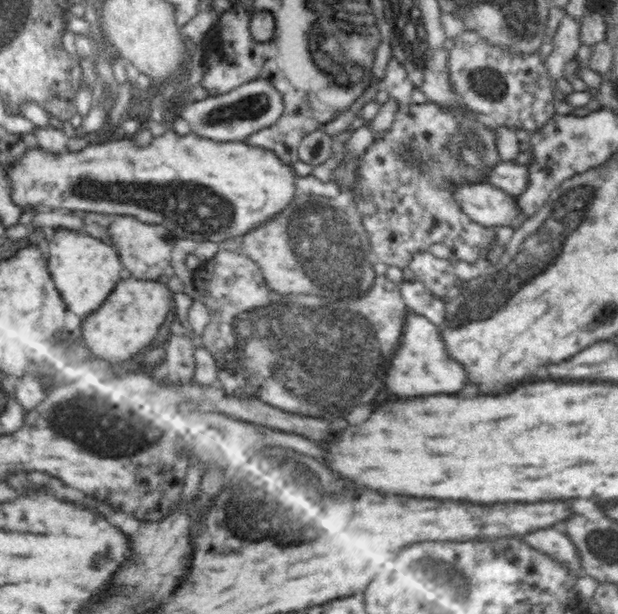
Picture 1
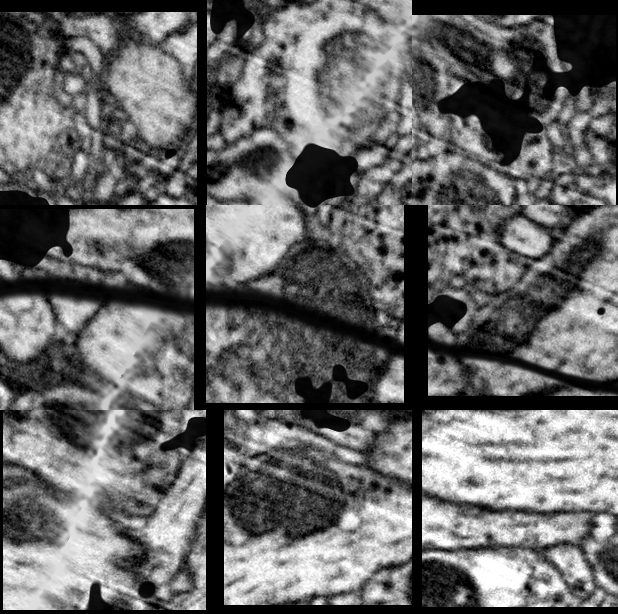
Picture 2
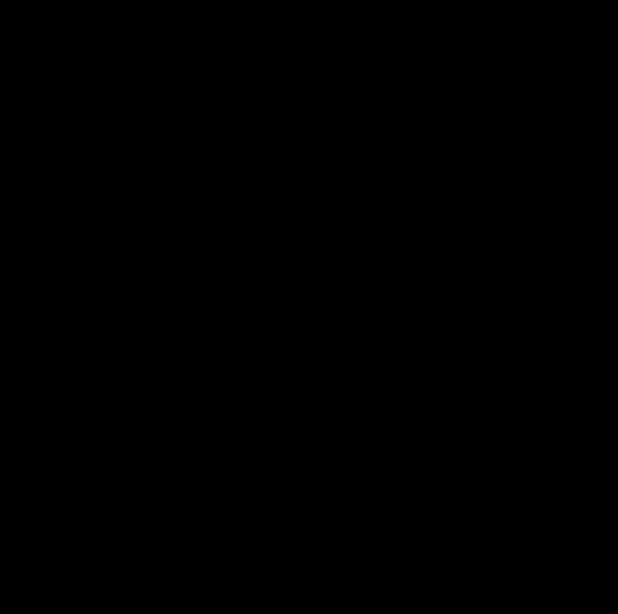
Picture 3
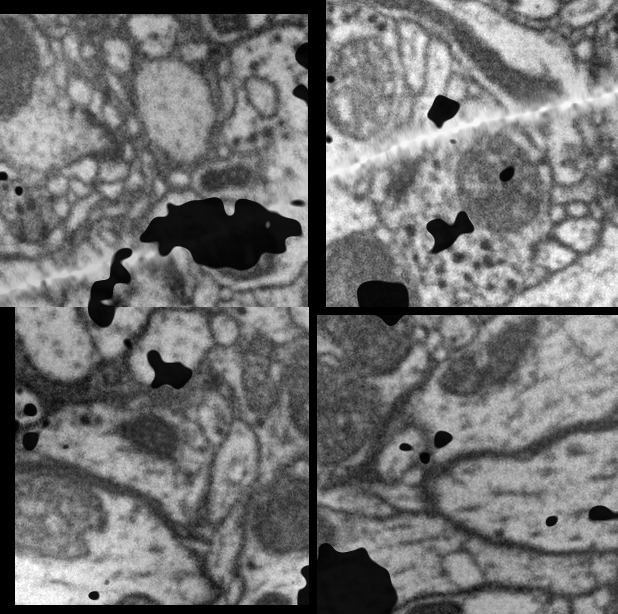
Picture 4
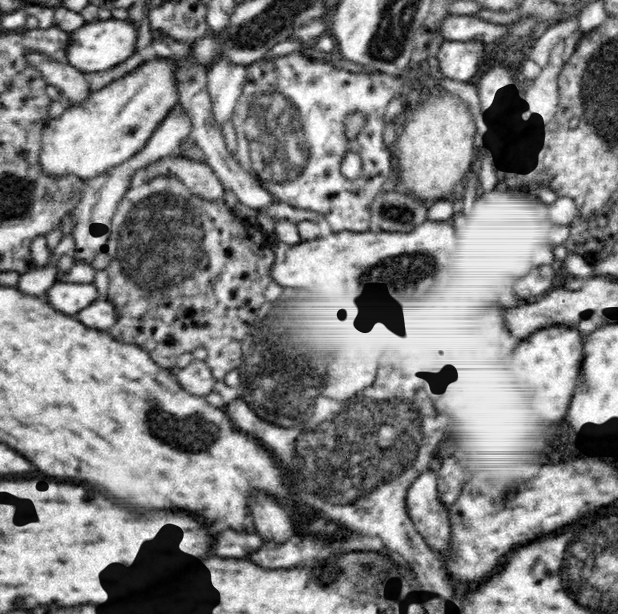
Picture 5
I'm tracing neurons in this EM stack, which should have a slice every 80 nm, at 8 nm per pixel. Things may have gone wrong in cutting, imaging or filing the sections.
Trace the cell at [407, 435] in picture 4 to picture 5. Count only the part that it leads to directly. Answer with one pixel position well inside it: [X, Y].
[271, 521]

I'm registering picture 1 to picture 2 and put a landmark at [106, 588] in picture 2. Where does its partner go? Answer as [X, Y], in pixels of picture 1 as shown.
[126, 591]

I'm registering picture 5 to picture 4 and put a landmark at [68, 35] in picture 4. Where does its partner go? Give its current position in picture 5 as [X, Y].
[548, 52]

